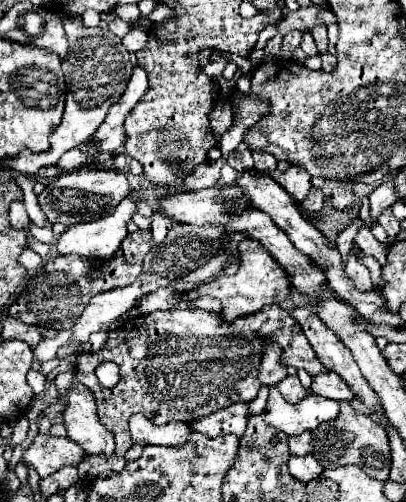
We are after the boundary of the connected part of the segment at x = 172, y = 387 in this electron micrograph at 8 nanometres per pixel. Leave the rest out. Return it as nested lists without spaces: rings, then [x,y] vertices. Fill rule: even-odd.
[[[270,305],[268,315],[258,311],[232,323],[224,323],[216,313],[196,309],[154,311],[130,319],[108,333],[104,347],[98,351],[98,361],[94,361],[94,351],[78,357],[74,381],[94,393],[100,421],[114,431],[115,453],[124,457],[133,445],[128,431],[132,413],[142,413],[156,425],[164,425],[168,421],[196,421],[238,401],[252,401],[260,389],[258,363],[262,357],[262,335],[284,347],[282,361],[288,367],[306,369],[310,377],[328,371],[318,361],[290,311]],[[106,359],[120,367],[120,381],[112,389],[102,387],[96,379],[92,381],[94,367]]]

